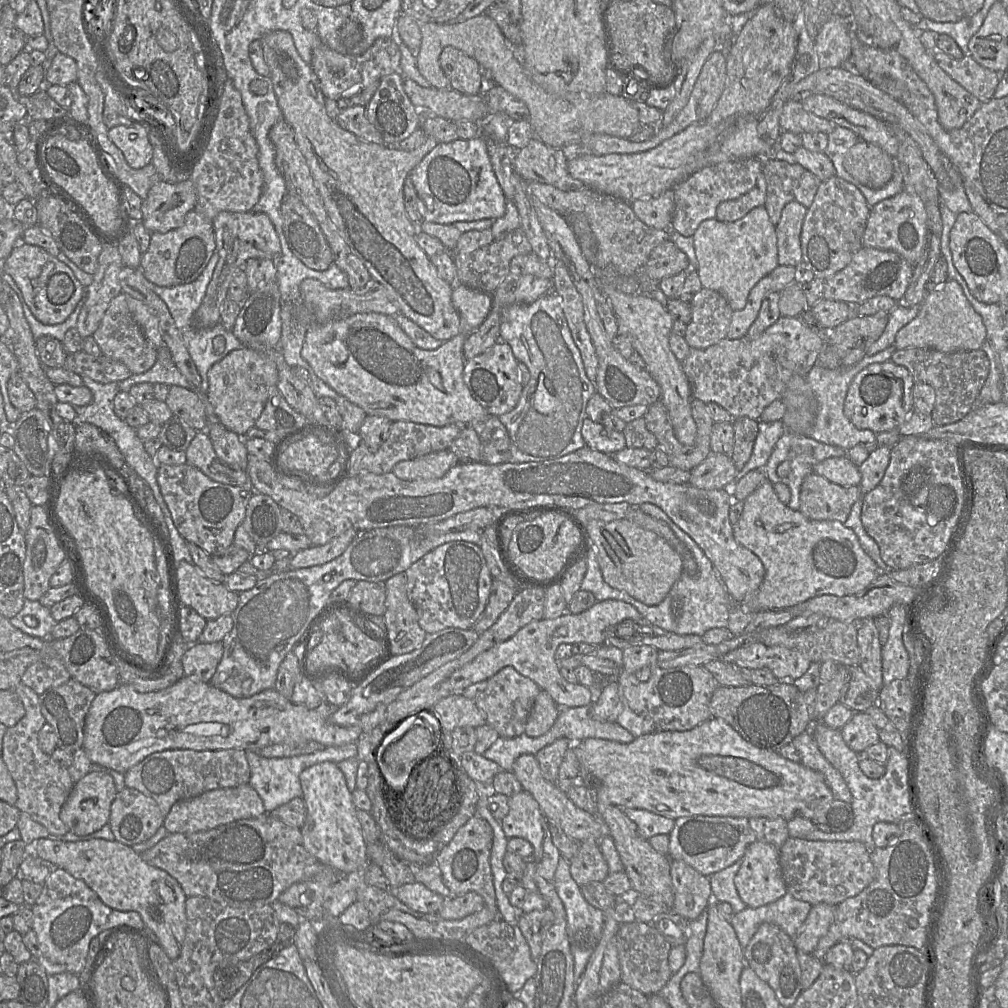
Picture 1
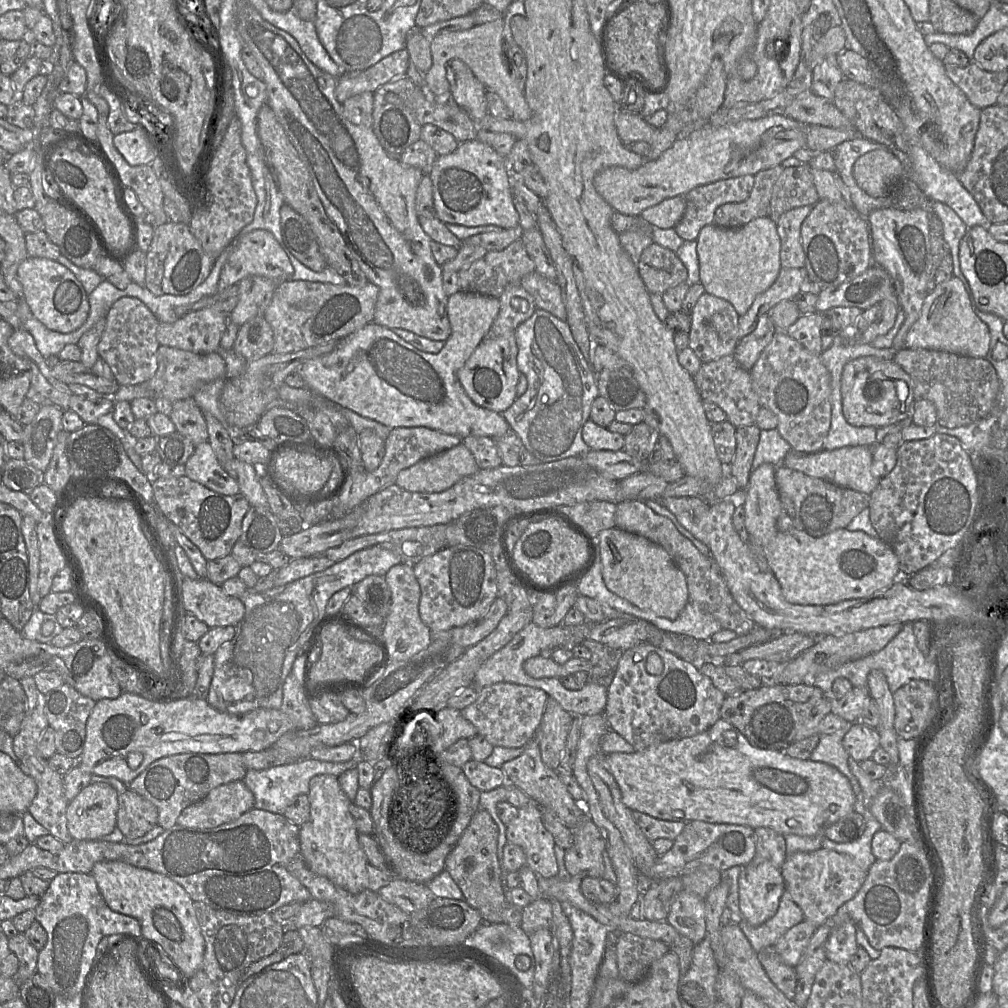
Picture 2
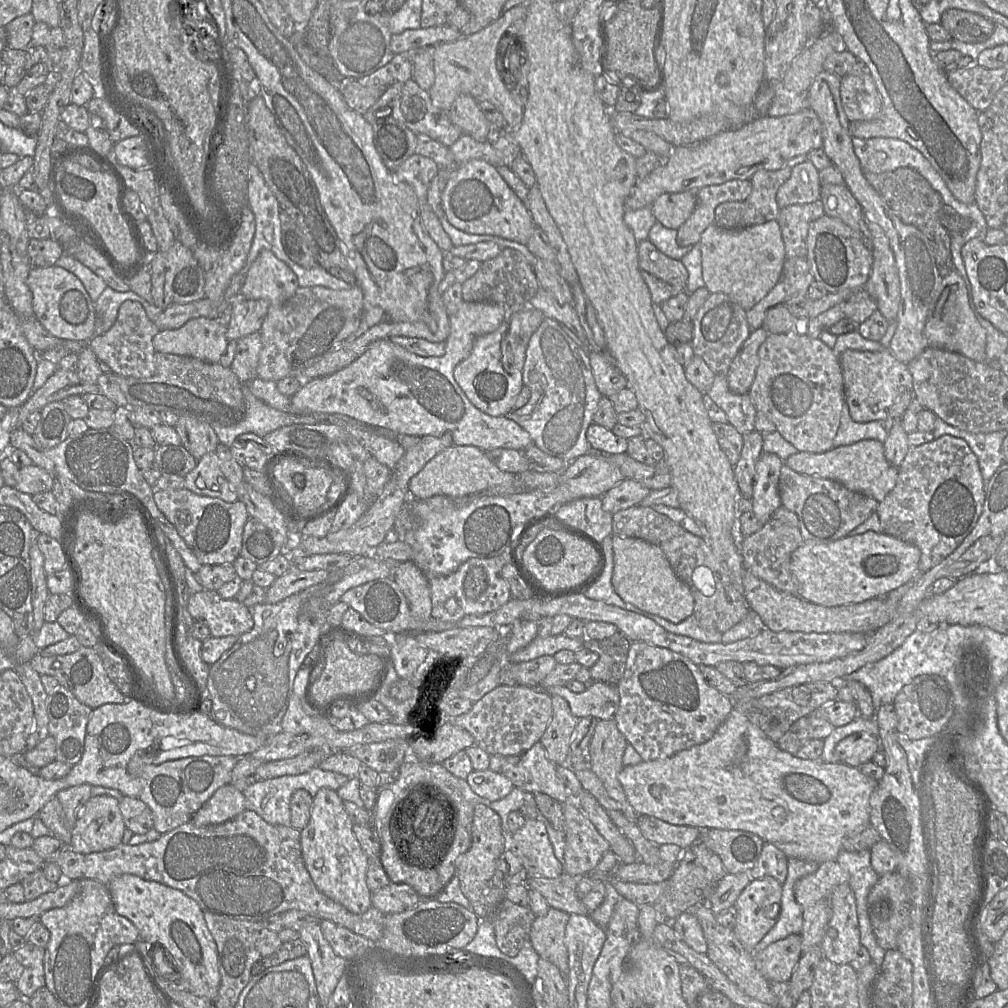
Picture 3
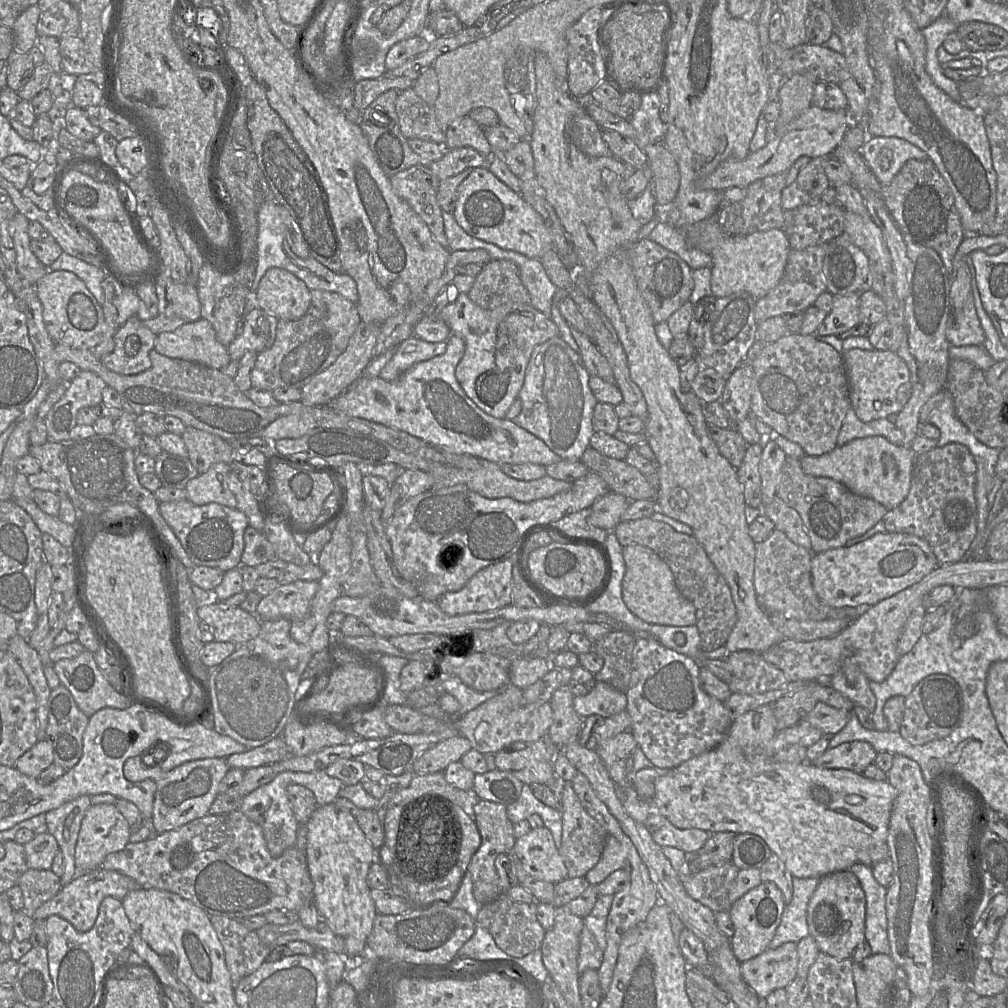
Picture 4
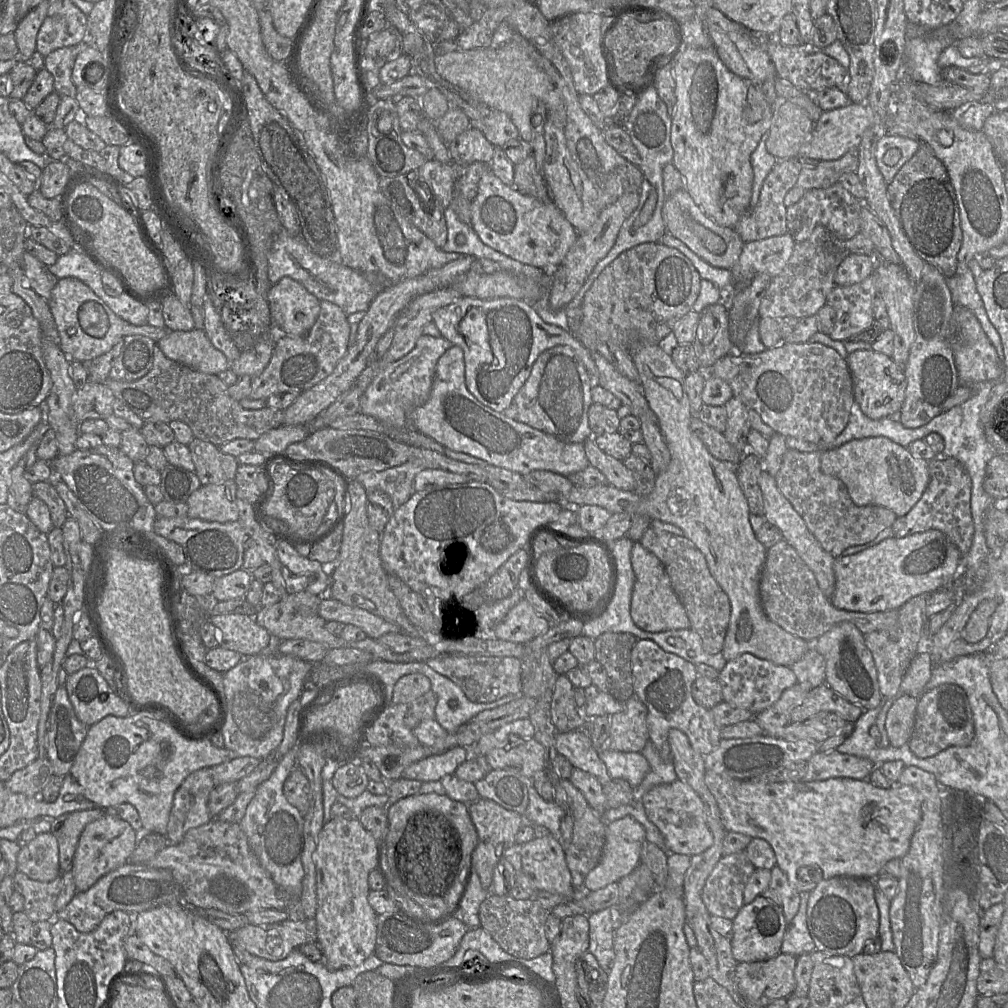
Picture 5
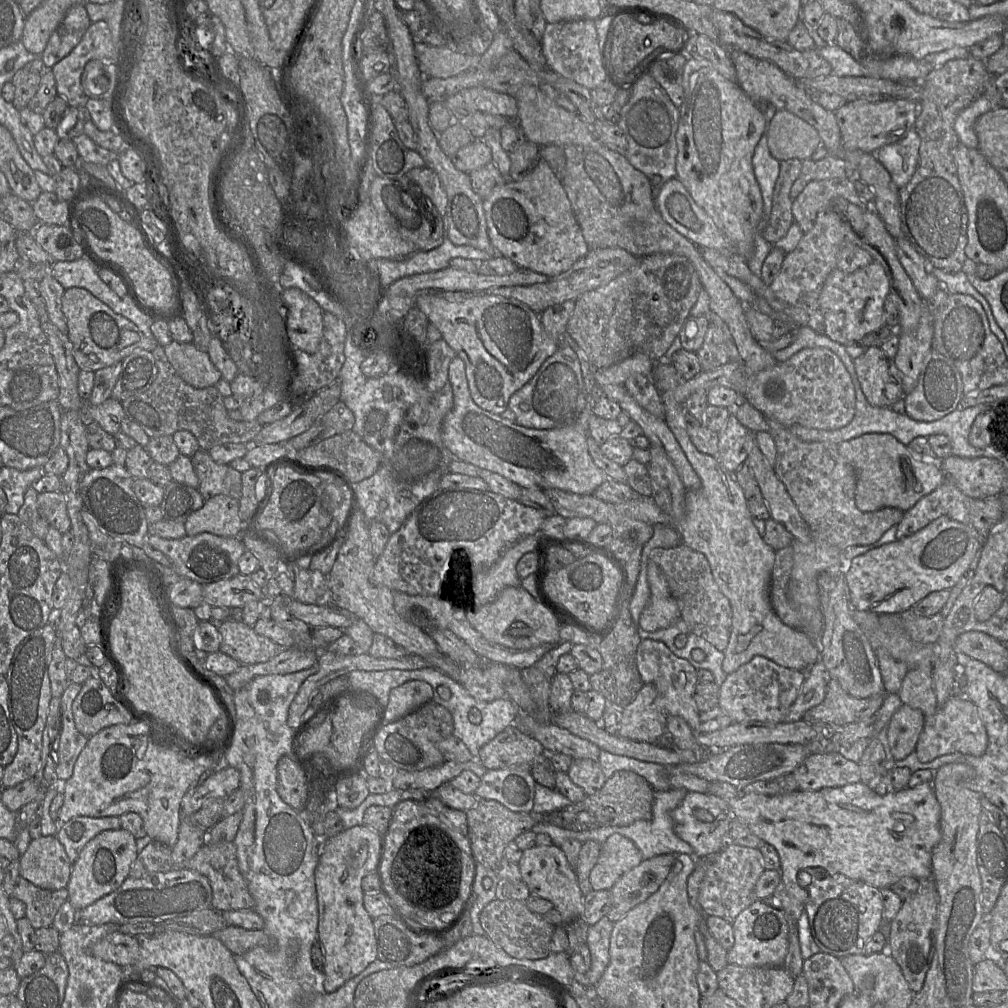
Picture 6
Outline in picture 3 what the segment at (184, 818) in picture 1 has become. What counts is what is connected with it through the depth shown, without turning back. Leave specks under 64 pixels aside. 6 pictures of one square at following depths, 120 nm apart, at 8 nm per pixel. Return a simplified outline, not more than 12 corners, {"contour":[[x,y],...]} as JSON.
{"contour":[[231,783],[194,814],[196,826],[221,824],[246,810]]}

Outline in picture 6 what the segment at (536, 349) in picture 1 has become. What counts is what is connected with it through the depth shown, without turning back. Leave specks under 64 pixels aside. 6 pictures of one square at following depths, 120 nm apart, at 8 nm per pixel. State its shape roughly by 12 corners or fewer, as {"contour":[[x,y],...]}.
{"contour":[[560,345],[511,397],[517,425],[557,429],[586,406],[576,353]]}

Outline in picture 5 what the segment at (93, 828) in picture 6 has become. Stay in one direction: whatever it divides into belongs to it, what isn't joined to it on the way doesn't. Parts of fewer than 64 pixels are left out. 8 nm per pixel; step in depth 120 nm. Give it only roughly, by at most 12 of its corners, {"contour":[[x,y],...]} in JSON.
{"contour":[[113,809],[75,811],[51,819],[60,875],[72,869],[85,827]]}

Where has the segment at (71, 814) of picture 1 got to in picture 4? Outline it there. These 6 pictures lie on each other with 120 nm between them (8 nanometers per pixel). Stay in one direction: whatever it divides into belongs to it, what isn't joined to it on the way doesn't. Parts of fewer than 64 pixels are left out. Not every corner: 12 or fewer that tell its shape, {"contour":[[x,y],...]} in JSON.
{"contour":[[113,804],[91,805],[75,847],[79,873],[129,843],[130,825]]}

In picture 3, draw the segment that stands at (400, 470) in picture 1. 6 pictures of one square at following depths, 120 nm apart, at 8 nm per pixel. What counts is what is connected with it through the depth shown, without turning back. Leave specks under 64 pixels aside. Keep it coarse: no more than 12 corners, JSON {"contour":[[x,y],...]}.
{"contour":[[452,444],[414,475],[412,499],[511,486],[480,448]]}

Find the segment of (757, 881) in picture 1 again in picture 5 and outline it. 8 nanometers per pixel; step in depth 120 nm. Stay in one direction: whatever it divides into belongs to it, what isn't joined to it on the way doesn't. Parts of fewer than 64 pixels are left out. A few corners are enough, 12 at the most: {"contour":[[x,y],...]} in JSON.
{"contour":[[775,891],[762,892],[732,922],[738,963],[781,953],[788,923]]}

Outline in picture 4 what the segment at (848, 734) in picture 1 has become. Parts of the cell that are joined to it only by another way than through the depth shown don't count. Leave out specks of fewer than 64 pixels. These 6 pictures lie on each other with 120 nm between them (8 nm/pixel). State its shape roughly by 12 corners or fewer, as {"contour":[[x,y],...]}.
{"contour":[[865,741],[828,748],[810,762],[863,774],[876,750]]}

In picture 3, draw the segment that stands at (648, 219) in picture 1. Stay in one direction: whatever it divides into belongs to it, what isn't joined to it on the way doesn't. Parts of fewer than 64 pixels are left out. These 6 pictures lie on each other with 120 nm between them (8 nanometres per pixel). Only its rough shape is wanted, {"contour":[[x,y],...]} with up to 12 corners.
{"contour":[[695,191],[661,194],[657,222],[678,229],[693,213]]}

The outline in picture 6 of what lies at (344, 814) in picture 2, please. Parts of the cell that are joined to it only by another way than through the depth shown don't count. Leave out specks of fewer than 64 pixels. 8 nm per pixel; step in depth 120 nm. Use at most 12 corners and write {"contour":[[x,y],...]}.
{"contour":[[383,836],[320,839],[314,876],[326,992],[377,959],[361,882]]}

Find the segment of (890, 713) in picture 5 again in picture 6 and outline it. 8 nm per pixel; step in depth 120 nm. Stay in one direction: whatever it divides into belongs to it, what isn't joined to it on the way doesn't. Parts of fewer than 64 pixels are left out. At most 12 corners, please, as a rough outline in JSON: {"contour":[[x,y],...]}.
{"contour":[[902,704],[889,722],[895,760],[915,749],[924,714]]}

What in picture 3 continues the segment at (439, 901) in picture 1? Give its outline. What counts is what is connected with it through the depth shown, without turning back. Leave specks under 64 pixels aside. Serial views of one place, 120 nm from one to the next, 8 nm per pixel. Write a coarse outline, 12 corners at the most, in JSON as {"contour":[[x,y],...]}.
{"contour":[[389,883],[372,893],[384,914],[414,908],[423,899],[407,884]]}

